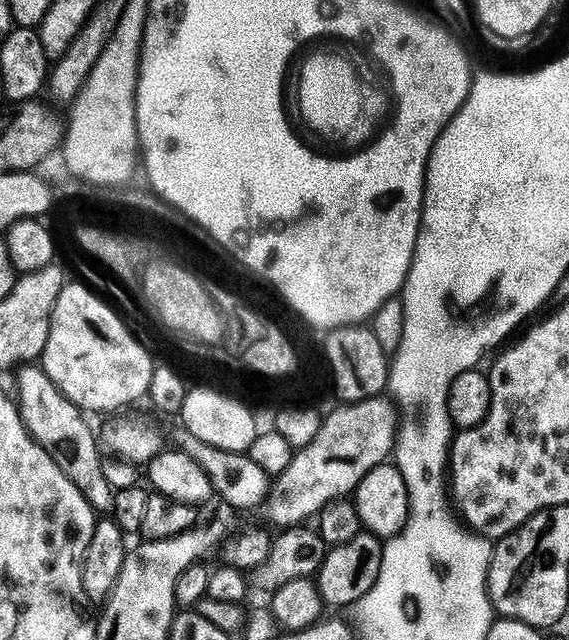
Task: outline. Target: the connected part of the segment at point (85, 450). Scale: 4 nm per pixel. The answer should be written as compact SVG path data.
M25 364L18 369L17 405L22 422L32 438L49 452L52 460L61 468L61 472L73 481L73 484L85 496L87 502L98 515L111 516L116 510L115 491L104 478L104 459L97 446L97 438L89 426L89 421L79 406L72 404L57 388L49 376L37 364Z

